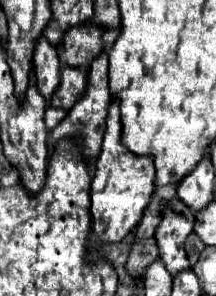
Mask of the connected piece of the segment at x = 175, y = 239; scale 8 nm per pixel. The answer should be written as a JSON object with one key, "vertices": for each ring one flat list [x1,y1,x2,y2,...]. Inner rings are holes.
{"vertices":[[173,197,165,207,161,225,157,227,155,239,159,245,159,259,163,261,171,277,191,267,185,255,183,243,187,235,193,231,193,219,195,215,191,213,191,209,187,209,177,197]]}

